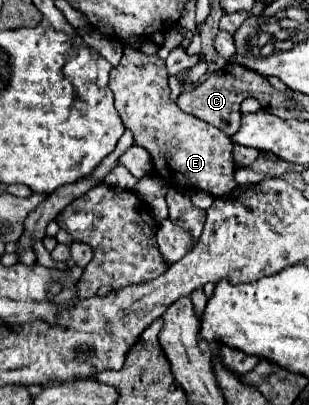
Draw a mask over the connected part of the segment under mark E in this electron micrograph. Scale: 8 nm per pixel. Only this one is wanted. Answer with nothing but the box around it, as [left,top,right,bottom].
[110,48,236,196]

